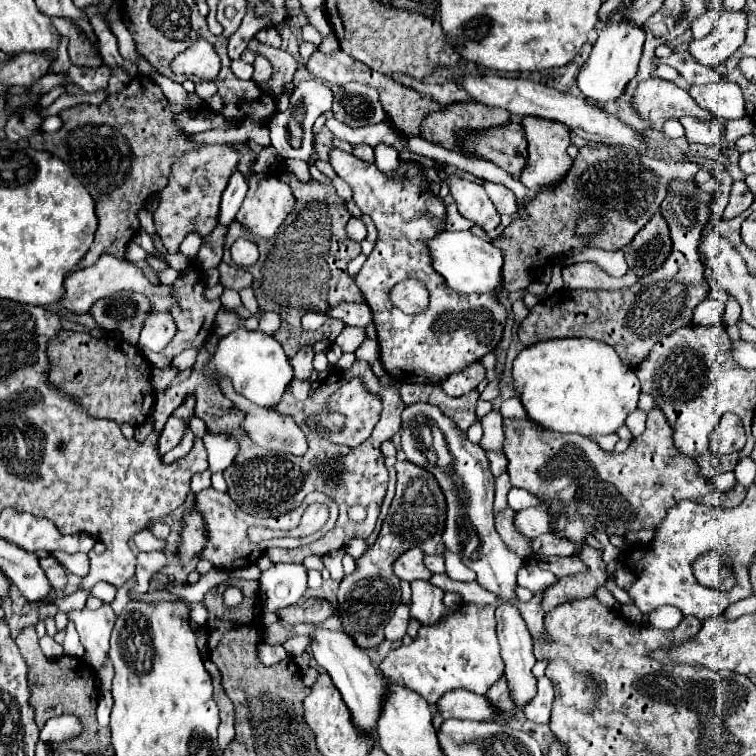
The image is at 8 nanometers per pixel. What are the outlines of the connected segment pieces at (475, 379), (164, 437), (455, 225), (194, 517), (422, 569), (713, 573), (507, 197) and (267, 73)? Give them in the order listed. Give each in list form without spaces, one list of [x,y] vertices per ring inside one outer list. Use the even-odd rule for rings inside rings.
[[[476,362],[476,364],[468,366],[468,370],[464,370],[460,374],[452,374],[446,382],[442,382],[442,388],[444,388],[444,392],[448,396],[458,398],[458,396],[464,396],[470,390],[478,388],[478,384],[484,378],[486,378],[486,370],[484,370],[484,366],[480,362]]]
[[[172,416],[172,418],[166,422],[166,426],[164,426],[164,430],[162,430],[160,434],[158,452],[160,452],[160,454],[166,454],[166,452],[172,450],[174,446],[178,446],[180,440],[182,440],[182,436],[184,436],[184,432],[186,432],[186,422]]]
[[[452,203],[447,206],[446,223],[444,226],[445,231],[464,231],[470,230],[474,223],[462,217],[457,211],[457,206]]]
[[[192,508],[186,518],[184,518],[184,532],[182,532],[182,546],[180,546],[180,558],[186,562],[190,560],[194,554],[198,554],[204,546],[204,520],[200,518],[200,514]]]
[[[408,550],[404,552],[396,562],[394,562],[394,574],[404,580],[404,582],[414,582],[414,580],[430,580],[432,572],[424,566],[424,552],[422,550]]]
[[[716,552],[698,558],[698,562],[694,562],[694,572],[698,576],[698,582],[704,586],[708,584],[710,588],[720,588],[720,590],[728,590],[734,586],[732,572],[724,568],[724,558],[718,556]]]
[[[484,182],[484,188],[500,214],[512,216],[516,212],[516,198],[512,198],[512,192],[506,186],[500,186],[494,182]]]
[[[257,55],[254,63],[253,80],[257,82],[267,82],[272,77],[272,65],[262,55]]]

